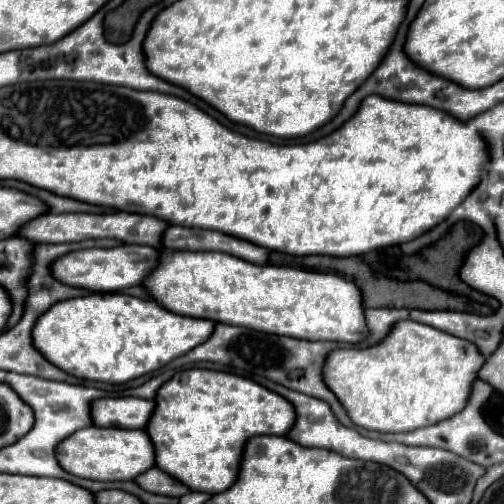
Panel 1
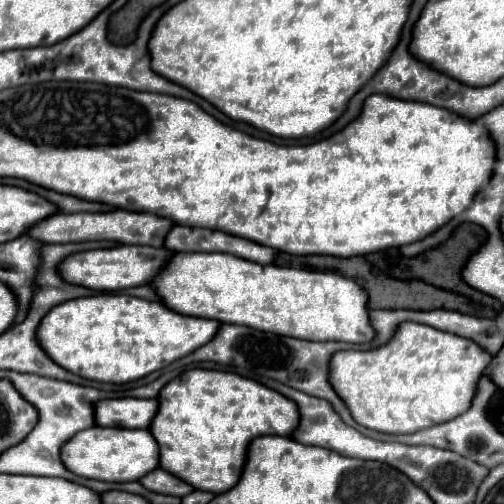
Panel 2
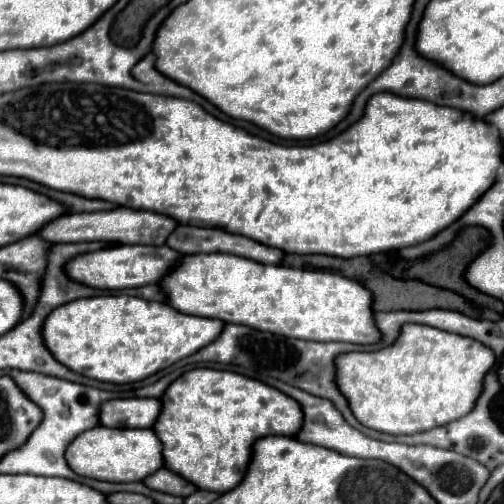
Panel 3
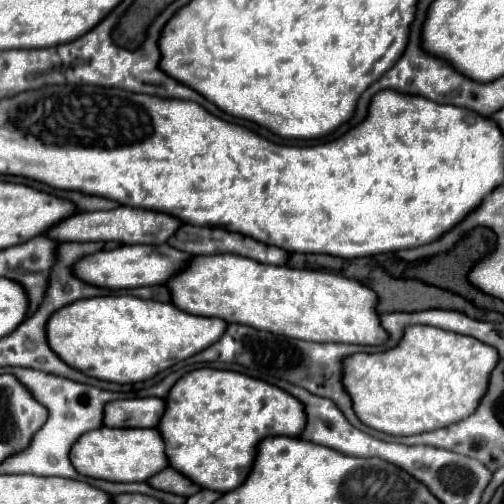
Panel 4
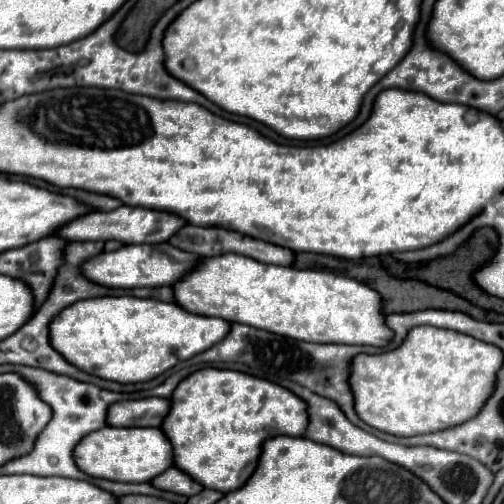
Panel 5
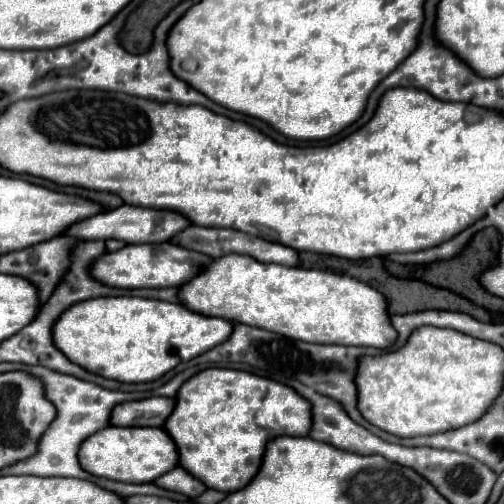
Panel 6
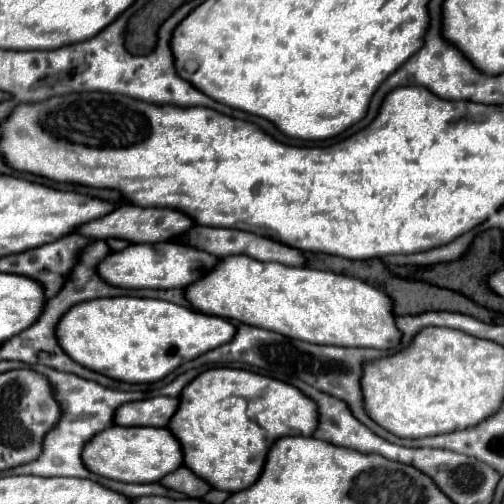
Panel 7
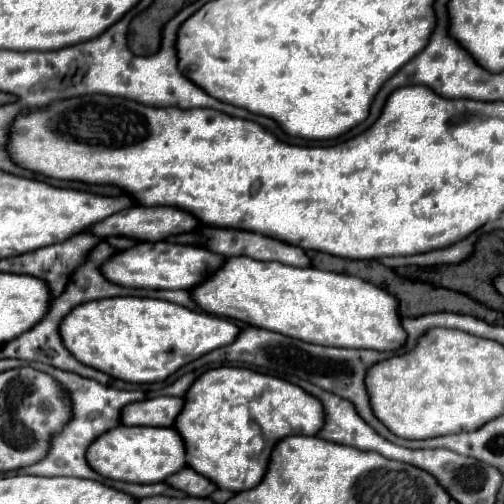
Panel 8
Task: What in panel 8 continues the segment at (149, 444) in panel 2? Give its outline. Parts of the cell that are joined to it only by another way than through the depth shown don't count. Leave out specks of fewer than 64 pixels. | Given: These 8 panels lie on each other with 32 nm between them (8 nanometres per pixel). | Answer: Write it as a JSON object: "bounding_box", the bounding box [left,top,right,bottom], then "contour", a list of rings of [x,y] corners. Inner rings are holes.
{"bounding_box":[86,426,186,484],"contour":[[[116,426],[88,446],[86,460],[94,472],[106,478],[136,484],[154,484],[164,482],[164,478],[176,474],[186,466],[186,448],[174,428]]]}

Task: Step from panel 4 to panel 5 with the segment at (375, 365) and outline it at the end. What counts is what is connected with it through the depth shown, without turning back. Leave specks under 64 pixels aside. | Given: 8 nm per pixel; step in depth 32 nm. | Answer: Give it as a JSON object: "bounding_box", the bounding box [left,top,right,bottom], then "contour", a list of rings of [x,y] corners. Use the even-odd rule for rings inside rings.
{"bounding_box":[348,326,502,436],"contour":[[[418,326],[408,330],[408,336],[396,350],[372,356],[370,354],[354,356],[352,376],[348,376],[348,384],[352,384],[354,408],[368,426],[394,436],[416,436],[446,430],[476,416],[494,388],[496,372],[500,366],[502,366],[502,352],[492,344],[480,342],[466,334],[458,334],[454,330]]]}

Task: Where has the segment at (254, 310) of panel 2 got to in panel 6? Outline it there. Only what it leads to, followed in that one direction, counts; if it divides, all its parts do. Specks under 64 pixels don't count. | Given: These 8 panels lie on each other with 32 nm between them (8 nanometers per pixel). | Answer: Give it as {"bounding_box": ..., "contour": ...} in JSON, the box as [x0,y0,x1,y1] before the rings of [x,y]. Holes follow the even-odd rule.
{"bounding_box":[178,254,396,348],"contour":[[[228,254],[214,258],[212,268],[204,268],[192,284],[184,284],[178,298],[192,312],[220,316],[304,342],[388,348],[396,340],[396,330],[386,312],[386,298],[356,278],[326,270],[288,268]]]}

